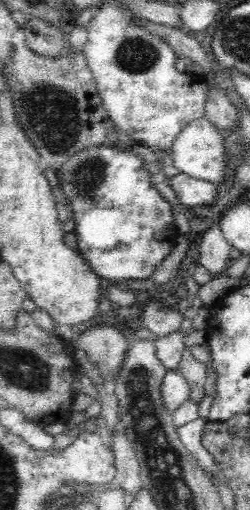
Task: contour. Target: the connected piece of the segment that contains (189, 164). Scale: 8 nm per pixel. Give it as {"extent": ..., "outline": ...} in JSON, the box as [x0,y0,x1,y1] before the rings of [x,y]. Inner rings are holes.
{"extent":[168,115,225,184],"outline":[[[205,115],[187,122],[174,137],[168,158],[180,174],[217,184],[224,180],[225,156],[220,130]]]}

